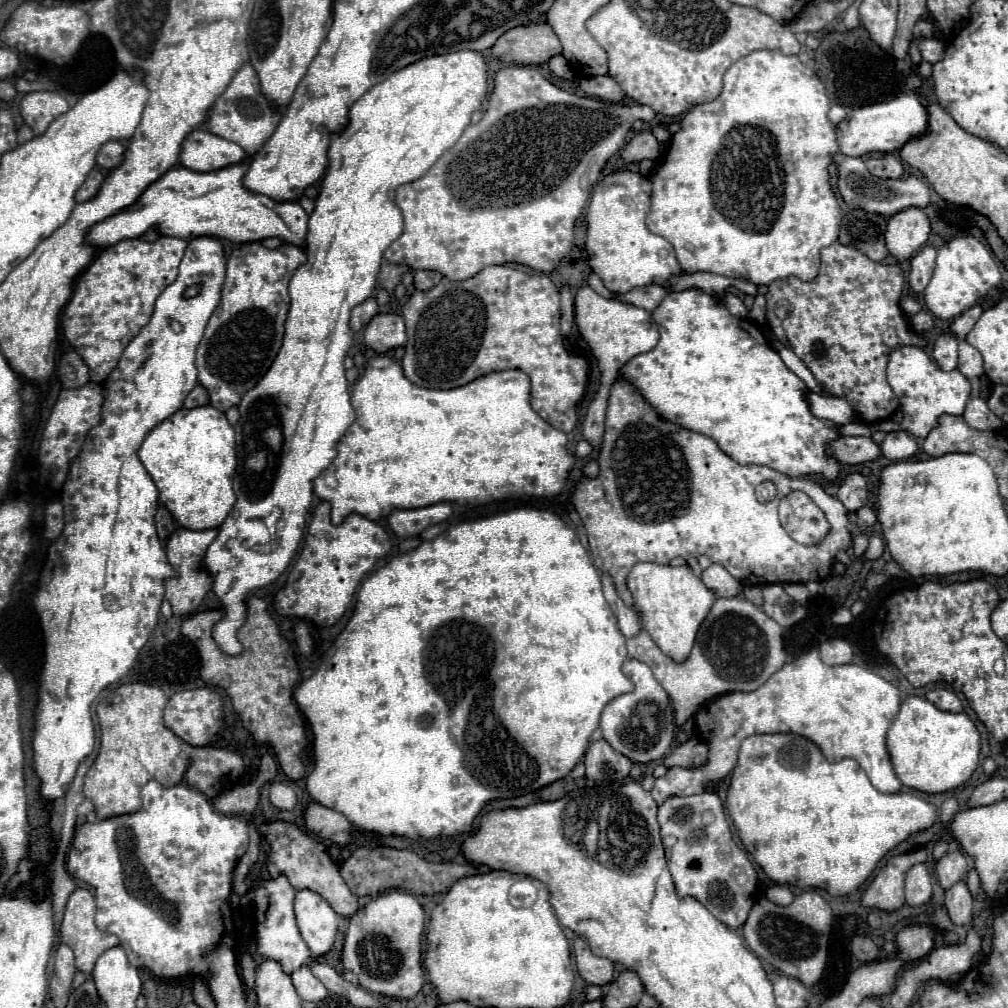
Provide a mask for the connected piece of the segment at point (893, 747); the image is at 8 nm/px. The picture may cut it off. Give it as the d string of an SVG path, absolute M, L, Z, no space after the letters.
M907 697L887 733L887 747L903 785L925 793L943 793L971 777L979 763L981 739L967 713L941 711L925 697Z

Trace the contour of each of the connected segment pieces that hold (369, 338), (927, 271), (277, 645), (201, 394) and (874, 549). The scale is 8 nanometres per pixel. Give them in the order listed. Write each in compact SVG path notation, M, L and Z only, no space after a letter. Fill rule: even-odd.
M379 313L365 327L365 345L375 353L387 353L405 345L405 323L397 313Z
M923 247L915 257L911 259L911 271L909 271L909 287L913 293L923 293L927 283L931 281L933 269L935 269L935 255L937 251L933 247Z
M258 597L247 601L247 623L239 629L239 641L243 643L243 653L237 657L225 655L213 641L211 629L215 621L221 619L223 611L205 611L187 617L181 625L181 633L189 637L201 655L201 679L209 685L225 689L233 709L243 721L243 727L253 735L255 743L269 743L275 749L277 761L283 773L299 781L305 777L305 767L301 763L301 751L307 745L305 723L293 701L293 687L299 683L299 667L293 655L293 647L279 633L267 603Z
M197 385L197 387L187 395L187 399L185 399L183 407L185 407L185 409L195 409L195 407L205 407L207 403L209 403L207 389L205 389L205 387L201 387L201 385Z
M872 532L870 534L869 540L870 540L869 546L865 553L866 555L865 557L868 559L872 558L871 556L873 556L874 558L874 556L876 555L877 555L877 558L881 557L883 554L883 545L882 543L880 543L879 540L883 540L882 536L879 533Z

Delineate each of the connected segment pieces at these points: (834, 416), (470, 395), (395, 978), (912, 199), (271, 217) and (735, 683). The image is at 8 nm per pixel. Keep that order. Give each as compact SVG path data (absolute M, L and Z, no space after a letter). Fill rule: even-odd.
M813 391L805 393L805 399L809 403L811 413L817 419L825 419L825 421L833 421L833 423L851 423L855 421L855 413L851 409L851 405L845 399L837 399L837 397L825 397Z
M377 355L371 361L365 363L365 371L361 375L361 379L355 383L353 387L353 395L351 395L351 405L355 407L357 419L355 423L349 425L349 429L345 431L345 435L341 437L339 445L337 445L337 457L335 461L329 465L329 469L325 469L321 473L321 477L315 479L315 495L319 499L325 499L331 503L331 523L341 523L349 513L359 513L372 521L379 521L387 517L391 511L395 509L415 509L415 507L427 507L439 501L451 501L451 503L489 503L489 501L497 501L503 499L507 495L531 495L531 497L555 497L561 493L561 489L565 487L565 479L573 467L573 457L567 453L567 437L563 431L551 427L549 423L545 423L539 415L535 415L535 411L529 405L529 389L531 389L531 381L529 377L519 371L497 371L497 373L489 373L485 377L479 377L463 387L457 389L423 389L417 387L415 383L411 383L405 375L399 363L395 363L393 359L389 359L387 355Z
M399 889L377 895L349 921L343 945L343 965L359 977L359 985L375 995L411 999L423 987L421 935L425 911L415 895Z
M843 153L833 155L833 163L837 165L837 189L843 201L849 207L859 207L863 211L879 213L879 215L895 215L907 207L925 207L929 203L929 187L925 181L917 177L905 179L875 179L867 171L861 157L847 157Z
M247 155L235 165L209 173L197 173L187 167L173 167L155 183L151 183L135 201L135 205L95 223L85 235L85 241L93 247L107 247L123 241L125 237L141 237L149 229L155 229L159 235L179 237L185 241L201 235L219 239L223 237L235 243L279 237L285 243L305 247L309 215L299 203L275 203L267 195L259 195L243 187L243 173L249 169L251 159L253 157Z
M719 597L713 603L709 617L699 629L695 647L683 665L661 653L645 629L627 639L627 651L631 659L639 659L653 669L655 679L671 697L675 723L679 727L713 697L731 691L751 691L751 687L763 685L775 671L779 671L779 667L783 667L787 657L783 651L783 629L771 617L767 617L763 609L737 597Z

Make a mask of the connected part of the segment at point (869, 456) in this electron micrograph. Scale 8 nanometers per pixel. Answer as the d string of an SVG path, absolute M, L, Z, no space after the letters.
M837 437L827 445L827 449L831 457L847 465L867 463L881 455L879 445L871 437Z

